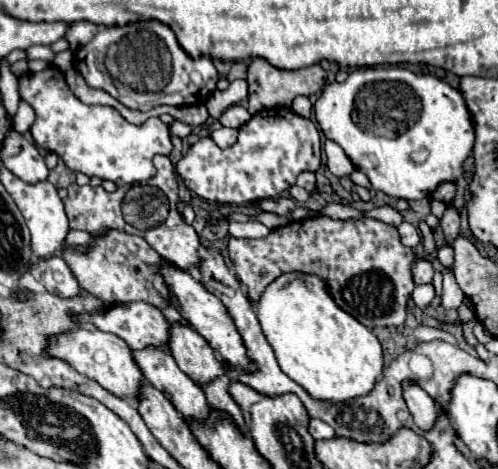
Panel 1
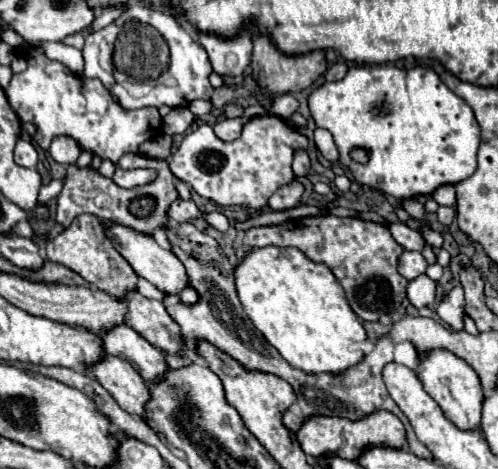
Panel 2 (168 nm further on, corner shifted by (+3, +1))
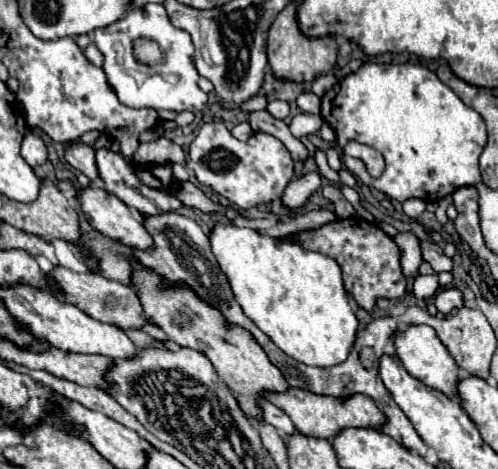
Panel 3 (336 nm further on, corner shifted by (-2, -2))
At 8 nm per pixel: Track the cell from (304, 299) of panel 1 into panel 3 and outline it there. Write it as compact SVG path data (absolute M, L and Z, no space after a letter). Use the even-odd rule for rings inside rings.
M233 223L215 227L209 235L211 249L219 261L221 271L227 275L233 295L245 315L289 357L311 367L331 367L343 363L353 351L357 339L359 321L349 303L347 291L343 287L339 265L321 255L299 247L297 243L283 243L281 239L261 237L255 229L237 227Z

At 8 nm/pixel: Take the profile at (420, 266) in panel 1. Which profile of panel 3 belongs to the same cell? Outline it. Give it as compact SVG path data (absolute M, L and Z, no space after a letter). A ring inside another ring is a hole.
M399 233L393 237L393 241L399 245L401 251L401 269L405 277L415 277L419 273L419 267L423 263L419 239L413 233Z

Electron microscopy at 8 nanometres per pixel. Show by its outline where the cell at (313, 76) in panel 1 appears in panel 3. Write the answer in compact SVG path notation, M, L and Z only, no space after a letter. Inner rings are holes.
M289 3L273 21L269 29L269 39L267 39L267 59L273 75L277 79L287 79L287 81L297 81L297 83L311 83L319 75L325 75L333 69L337 61L337 51L335 51L335 39L333 37L323 37L323 39L309 39L299 31L297 17L295 17L295 3Z

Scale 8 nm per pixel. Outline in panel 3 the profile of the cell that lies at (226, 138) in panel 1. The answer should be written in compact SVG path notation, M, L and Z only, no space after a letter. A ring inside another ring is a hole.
M243 121L243 123L237 123L237 125L231 129L231 135L237 137L239 141L247 141L247 139L253 135L253 129L249 127L247 121Z

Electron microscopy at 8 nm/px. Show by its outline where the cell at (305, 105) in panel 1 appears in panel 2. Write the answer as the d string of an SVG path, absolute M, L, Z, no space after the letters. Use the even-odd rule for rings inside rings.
M282 94L282 96L276 96L276 98L274 98L272 108L270 108L270 114L286 120L286 118L292 116L296 110L298 110L298 100L296 100L294 96L290 96L290 94Z

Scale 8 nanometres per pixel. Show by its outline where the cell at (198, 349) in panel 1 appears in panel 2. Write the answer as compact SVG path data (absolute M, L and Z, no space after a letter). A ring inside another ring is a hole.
M128 290L120 298L128 304L128 312L124 316L124 324L144 336L150 344L170 354L178 352L178 344L182 342L178 324L164 312L160 300L150 300L142 296L138 290Z

